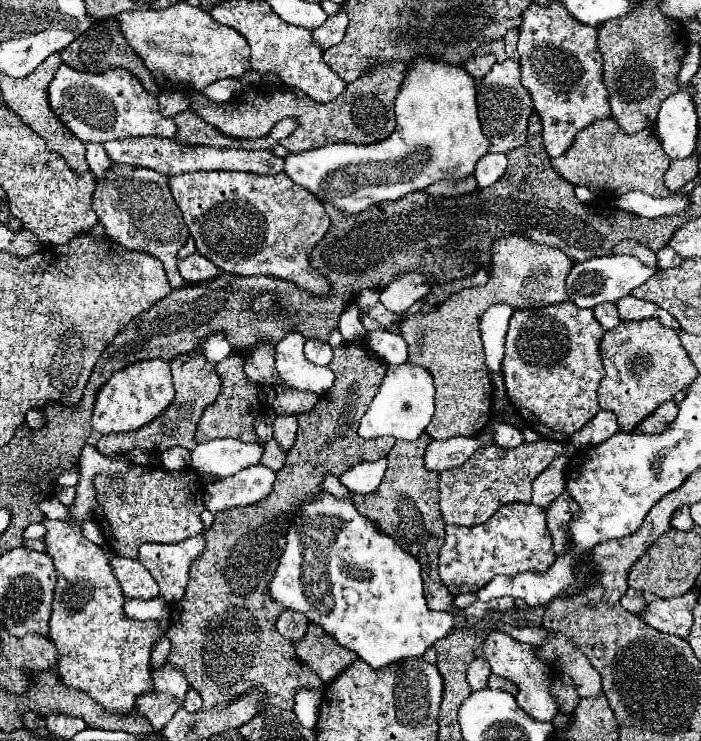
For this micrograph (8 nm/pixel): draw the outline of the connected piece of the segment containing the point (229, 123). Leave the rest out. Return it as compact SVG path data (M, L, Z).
M376 63L368 67L368 71L360 79L348 83L344 93L330 103L312 101L300 89L288 85L274 87L272 91L262 91L262 85L256 85L248 87L248 91L236 95L236 99L230 99L226 103L216 103L206 95L194 93L190 95L190 109L198 113L206 123L220 129L224 135L238 139L264 137L270 133L276 121L284 117L294 117L298 121L298 129L290 137L280 141L280 145L286 147L290 153L300 153L306 149L344 141L368 145L386 139L394 131L394 99L404 75L406 63Z

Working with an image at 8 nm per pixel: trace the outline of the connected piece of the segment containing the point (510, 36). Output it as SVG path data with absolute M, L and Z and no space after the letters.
M518 29L514 31L508 31L504 35L504 41L506 41L506 53L512 61L518 61L518 51L516 51L516 43L518 43Z

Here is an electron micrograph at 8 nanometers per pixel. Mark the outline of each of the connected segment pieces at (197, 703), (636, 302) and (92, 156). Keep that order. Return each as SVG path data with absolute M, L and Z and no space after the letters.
M190 689L190 691L186 693L184 709L186 709L186 711L190 711L190 713L194 713L194 711L202 709L202 699L200 699L200 693L198 693L196 689Z
M632 295L616 301L616 307L620 309L620 319L622 321L640 321L640 319L652 317L658 311L656 303L640 301L640 299L634 299Z
M86 143L86 161L90 165L90 171L102 179L106 169L110 167L110 159L108 159L108 153L104 151L102 145L96 145L96 143Z

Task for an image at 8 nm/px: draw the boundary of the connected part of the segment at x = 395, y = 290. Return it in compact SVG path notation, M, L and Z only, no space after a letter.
M406 273L396 277L386 289L380 291L380 301L388 311L400 315L408 307L412 307L418 299L422 299L434 283L436 279L430 275Z

